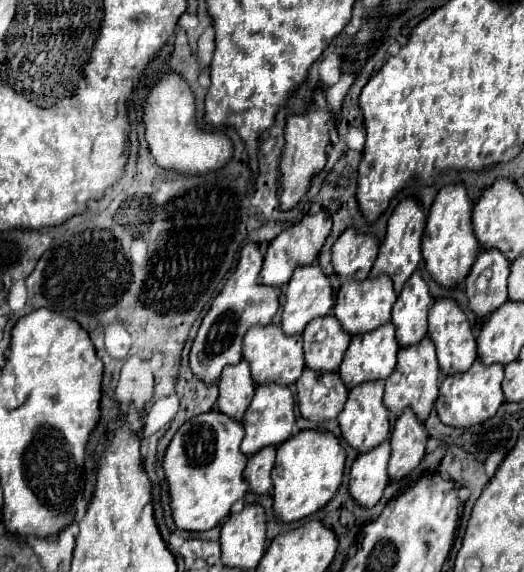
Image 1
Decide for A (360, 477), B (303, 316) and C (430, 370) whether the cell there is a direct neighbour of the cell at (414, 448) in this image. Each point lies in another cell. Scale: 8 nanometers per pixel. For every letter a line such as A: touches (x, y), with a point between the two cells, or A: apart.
A: touches (388, 460)
B: apart
C: touches (413, 413)

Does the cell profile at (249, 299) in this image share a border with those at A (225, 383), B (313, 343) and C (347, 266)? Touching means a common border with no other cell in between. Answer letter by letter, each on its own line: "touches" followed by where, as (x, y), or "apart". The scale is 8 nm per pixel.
A: touches (227, 366)
B: apart
C: apart

